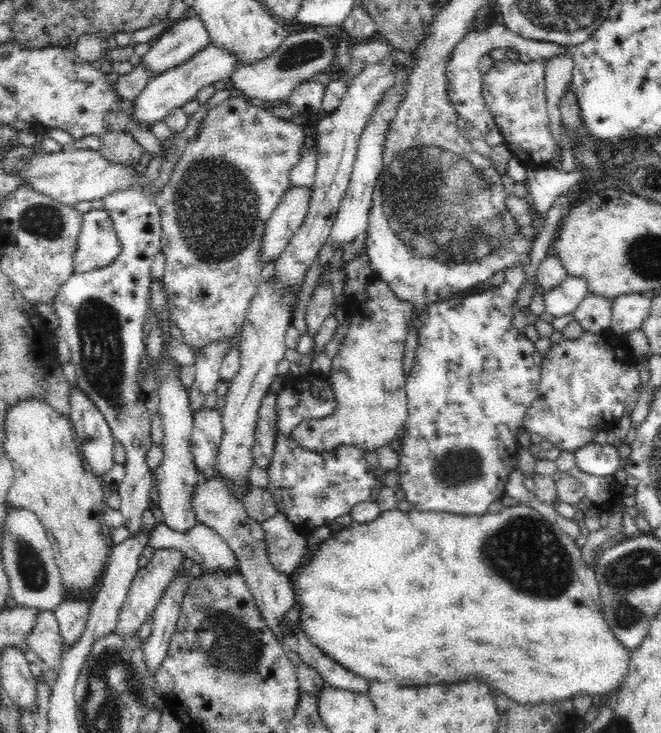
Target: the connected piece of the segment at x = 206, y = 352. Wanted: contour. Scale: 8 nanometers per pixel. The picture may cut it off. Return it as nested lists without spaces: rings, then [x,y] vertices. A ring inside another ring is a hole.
[[[231,338],[216,341],[202,348],[196,358],[195,380],[187,392],[192,414],[204,409],[206,396],[216,390],[216,385],[221,381],[218,375],[220,368],[232,348]]]

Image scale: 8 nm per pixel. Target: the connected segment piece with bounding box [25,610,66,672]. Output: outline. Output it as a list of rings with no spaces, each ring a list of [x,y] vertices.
[[[46,610],[37,614],[36,624],[25,642],[29,650],[59,672],[66,648],[62,648],[63,638],[60,636],[59,622],[54,611]]]

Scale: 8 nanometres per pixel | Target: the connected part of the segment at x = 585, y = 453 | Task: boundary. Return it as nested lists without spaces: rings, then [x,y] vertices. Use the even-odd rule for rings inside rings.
[[[588,443],[575,450],[571,456],[582,472],[594,477],[607,477],[621,469],[620,454],[612,444]]]

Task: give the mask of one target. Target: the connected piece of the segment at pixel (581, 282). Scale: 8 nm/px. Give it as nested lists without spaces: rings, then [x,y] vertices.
[[[567,275],[559,286],[543,295],[546,313],[555,318],[574,313],[586,296],[589,296],[586,278]]]

